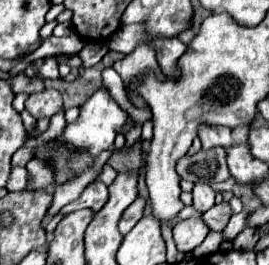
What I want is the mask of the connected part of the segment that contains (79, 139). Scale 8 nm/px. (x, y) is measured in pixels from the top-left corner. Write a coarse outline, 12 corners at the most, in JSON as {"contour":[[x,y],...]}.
{"contour":[[107,88],[66,123],[58,145],[96,157],[126,123]]}

